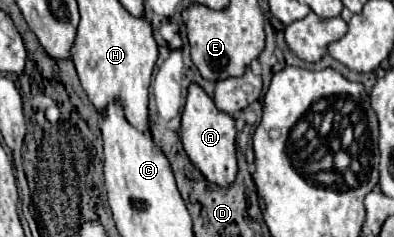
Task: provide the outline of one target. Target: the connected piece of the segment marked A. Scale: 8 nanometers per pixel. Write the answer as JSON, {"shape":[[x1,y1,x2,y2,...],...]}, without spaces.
{"shape":[[189,85,189,95,185,109,181,113,181,141,185,147,185,153,191,157,191,163,207,177,207,181,227,187,237,175,237,147,235,147,235,121,231,115,219,111,213,103,213,99,197,85]]}

